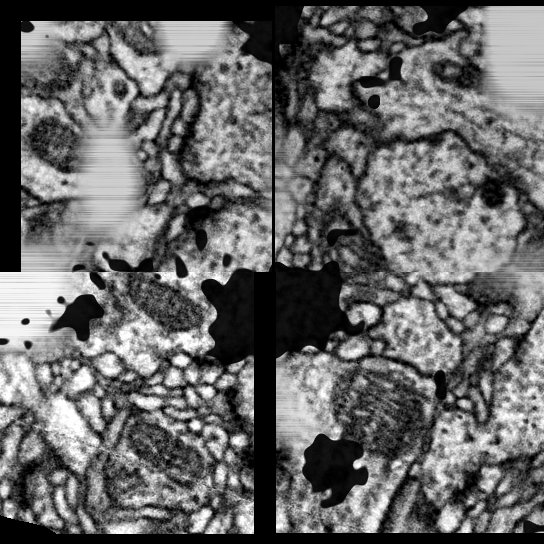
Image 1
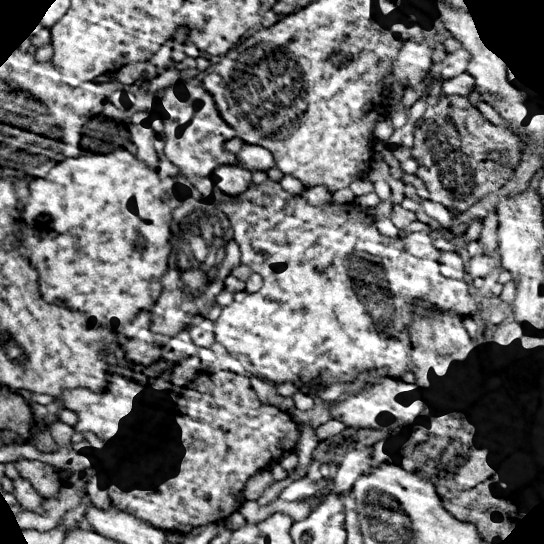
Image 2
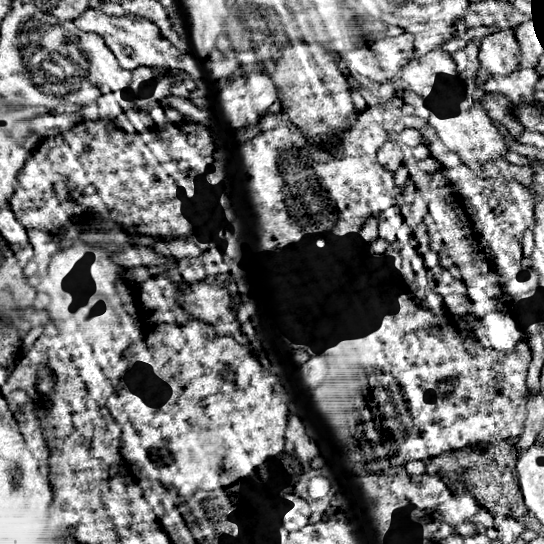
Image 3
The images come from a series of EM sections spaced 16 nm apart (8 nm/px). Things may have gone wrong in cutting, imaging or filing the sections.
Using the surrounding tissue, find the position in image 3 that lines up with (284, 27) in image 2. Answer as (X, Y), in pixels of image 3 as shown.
(422, 450)

